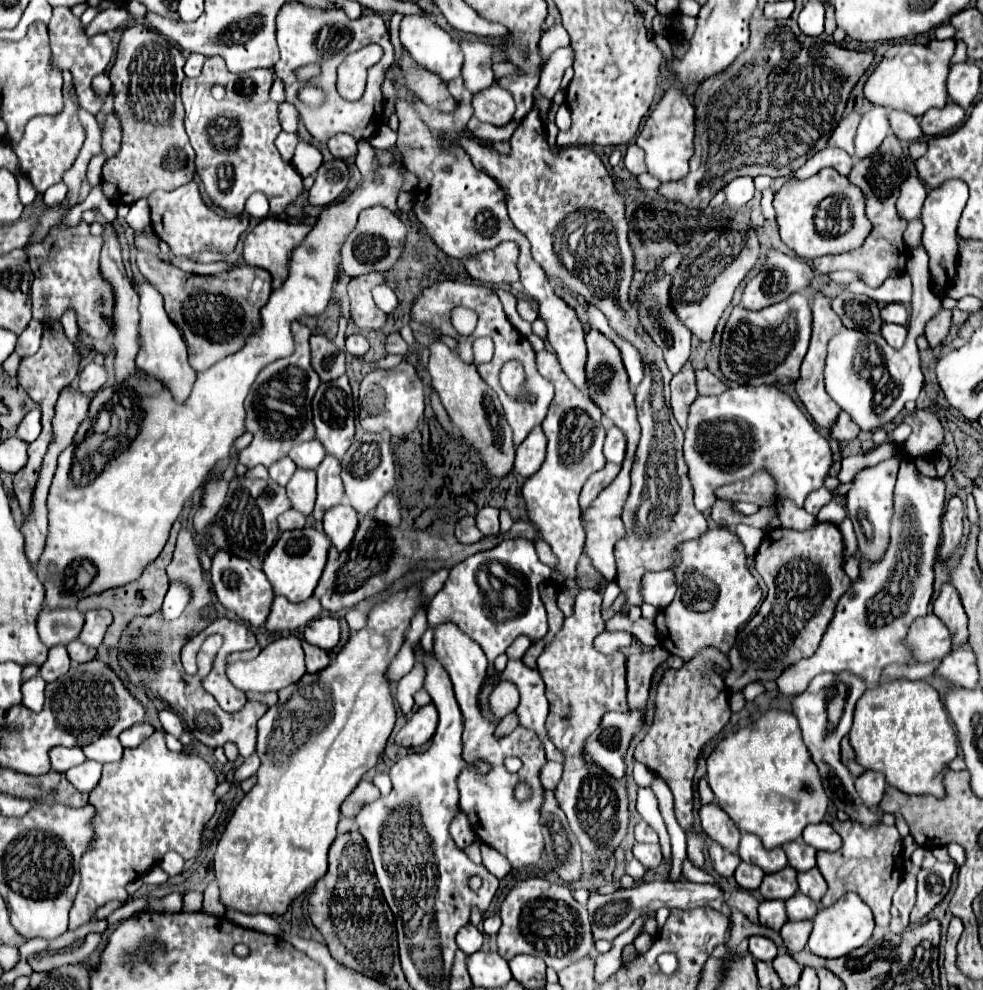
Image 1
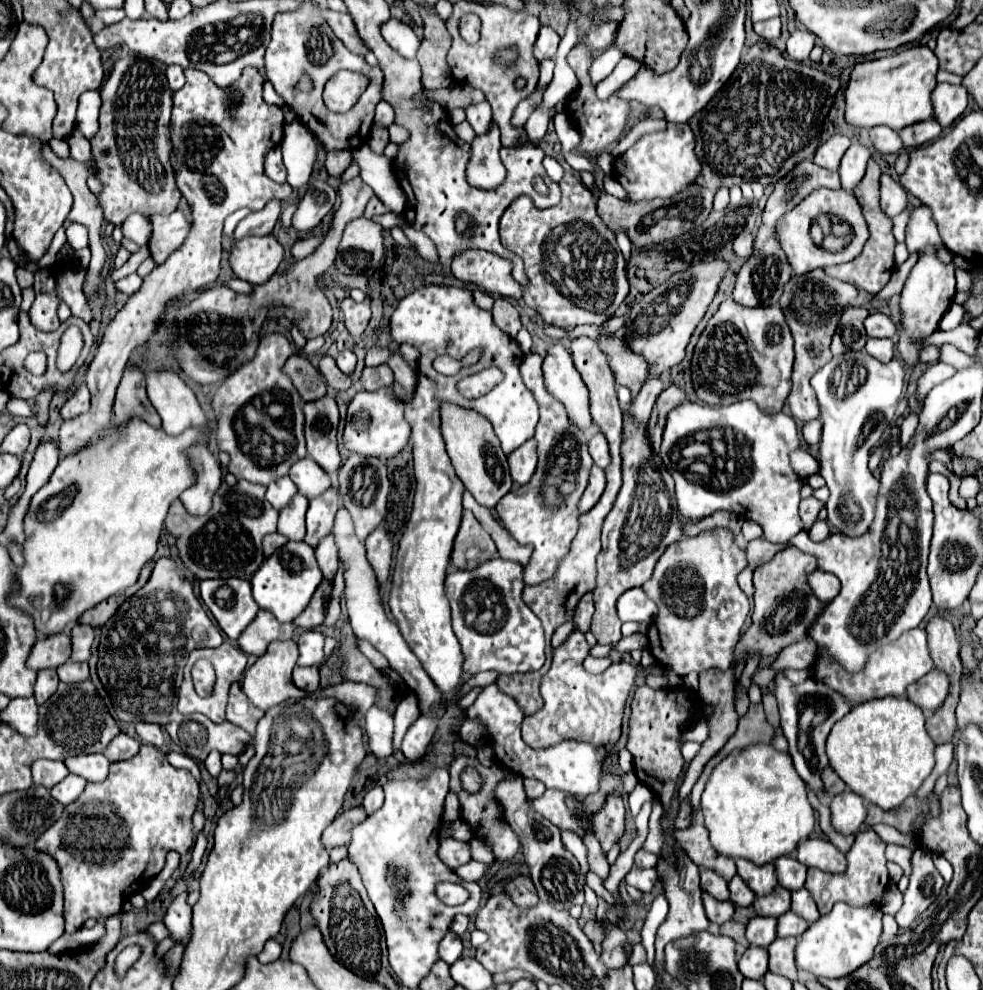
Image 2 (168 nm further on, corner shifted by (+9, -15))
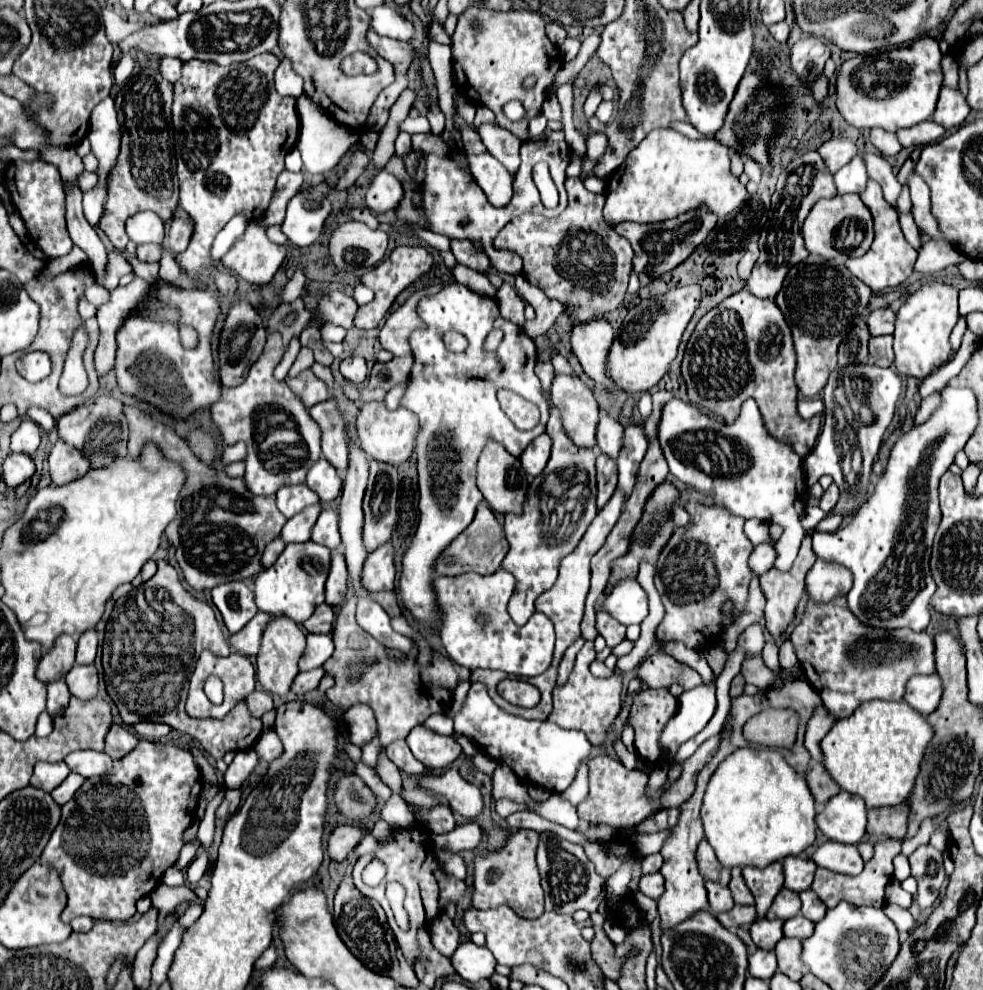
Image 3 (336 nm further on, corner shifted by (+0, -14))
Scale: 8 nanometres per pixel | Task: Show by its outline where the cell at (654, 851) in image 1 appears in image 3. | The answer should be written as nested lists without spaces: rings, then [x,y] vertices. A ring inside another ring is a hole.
[[[660,872],[656,874],[646,874],[640,878],[640,892],[646,894],[652,900],[658,900],[664,894],[664,878]]]

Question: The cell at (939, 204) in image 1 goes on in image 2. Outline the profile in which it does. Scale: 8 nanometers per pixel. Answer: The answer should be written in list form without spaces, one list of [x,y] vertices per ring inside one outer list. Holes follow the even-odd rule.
[[[925,245],[919,251],[919,261],[911,269],[911,275],[903,287],[901,293],[901,313],[903,313],[903,331],[899,335],[899,353],[905,363],[917,363],[919,357],[919,345],[913,343],[913,339],[927,337],[931,335],[943,317],[943,313],[949,309],[955,297],[955,267],[953,263],[941,263],[937,259],[937,247],[935,245]]]

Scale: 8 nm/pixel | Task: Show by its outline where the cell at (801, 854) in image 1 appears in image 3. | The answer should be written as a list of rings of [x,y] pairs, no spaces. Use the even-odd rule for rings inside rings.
[[[788,856],[784,860],[784,886],[792,892],[804,892],[810,888],[816,872],[816,864],[808,858],[802,860],[800,856]]]

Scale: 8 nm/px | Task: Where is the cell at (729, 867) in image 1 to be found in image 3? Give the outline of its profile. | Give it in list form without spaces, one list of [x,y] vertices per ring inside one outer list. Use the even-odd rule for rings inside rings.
[[[706,882],[706,890],[708,890],[708,908],[714,916],[718,916],[720,912],[732,910],[734,900],[732,900],[732,894],[728,888],[722,888],[716,882]]]

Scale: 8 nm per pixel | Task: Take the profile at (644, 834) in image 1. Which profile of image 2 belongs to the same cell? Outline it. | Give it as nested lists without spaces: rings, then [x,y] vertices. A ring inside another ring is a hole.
[[[641,849],[641,851],[635,853],[635,865],[637,867],[655,867],[657,861],[659,861],[659,857],[653,855],[653,853],[649,853],[649,851]]]

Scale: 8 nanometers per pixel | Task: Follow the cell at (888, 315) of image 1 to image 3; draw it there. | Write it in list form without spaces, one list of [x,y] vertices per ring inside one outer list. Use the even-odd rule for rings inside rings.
[[[890,308],[872,310],[870,316],[868,316],[868,330],[870,330],[870,336],[892,334],[892,332],[894,332],[894,320],[896,320],[896,314],[894,314]]]

